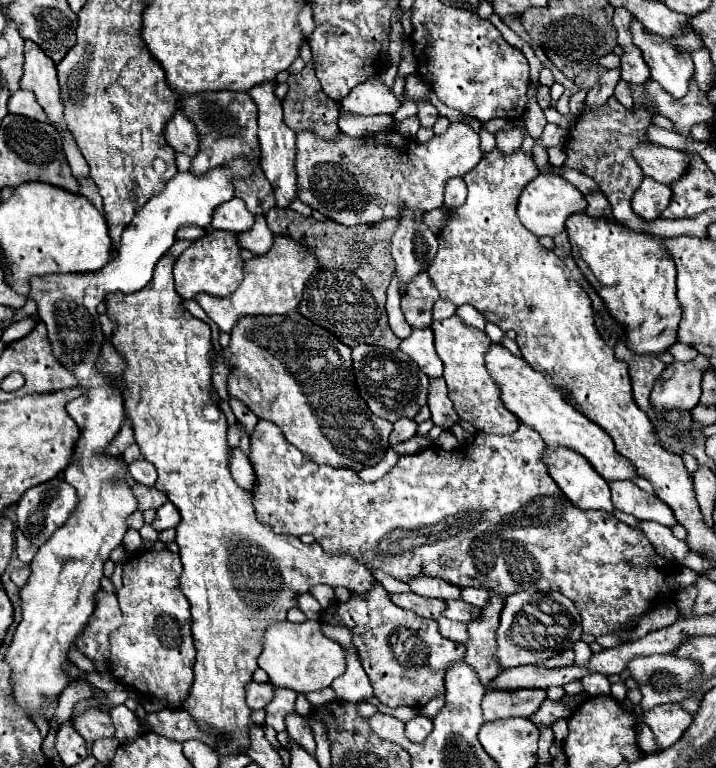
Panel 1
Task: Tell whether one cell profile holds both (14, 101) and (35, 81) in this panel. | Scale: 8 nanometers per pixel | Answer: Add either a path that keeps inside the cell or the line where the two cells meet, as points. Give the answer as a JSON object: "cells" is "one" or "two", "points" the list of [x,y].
{"cells":"two","points":[[20,89],[34,92],[37,102],[41,105],[41,108],[43,108],[45,114],[47,115],[47,122]]}

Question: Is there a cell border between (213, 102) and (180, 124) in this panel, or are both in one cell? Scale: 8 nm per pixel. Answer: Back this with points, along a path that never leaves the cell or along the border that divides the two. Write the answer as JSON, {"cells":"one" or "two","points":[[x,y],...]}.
{"cells":"two","points":[[180,105],[185,114],[195,123],[199,135],[199,152],[192,159]]}

